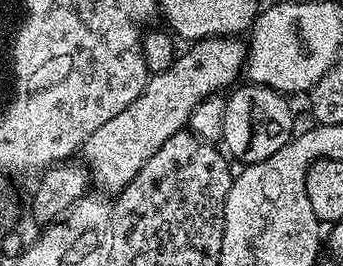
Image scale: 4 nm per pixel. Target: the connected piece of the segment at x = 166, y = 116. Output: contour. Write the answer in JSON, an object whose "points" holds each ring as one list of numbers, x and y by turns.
{"points":[[239,35,207,36,185,48,188,49,184,53,181,51,168,69,149,75,142,94,138,94,122,114,110,118,110,122,98,126,98,130,86,138,82,160,90,173,91,183,95,187,97,184,101,193,119,194,134,174,158,154,158,146,162,146,166,138,174,138,174,134,189,127,192,112,207,96,223,93,223,88,231,89,245,71,248,49]]}

